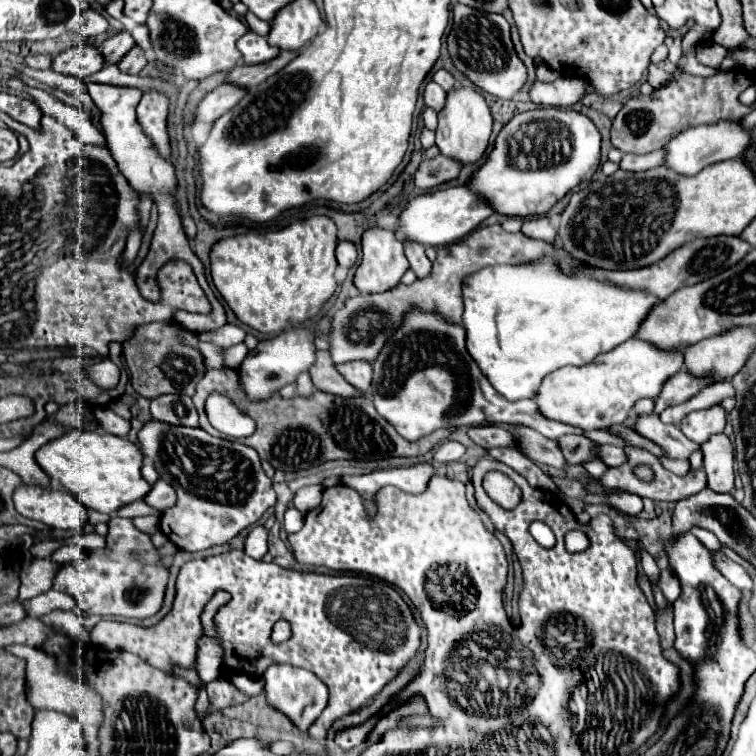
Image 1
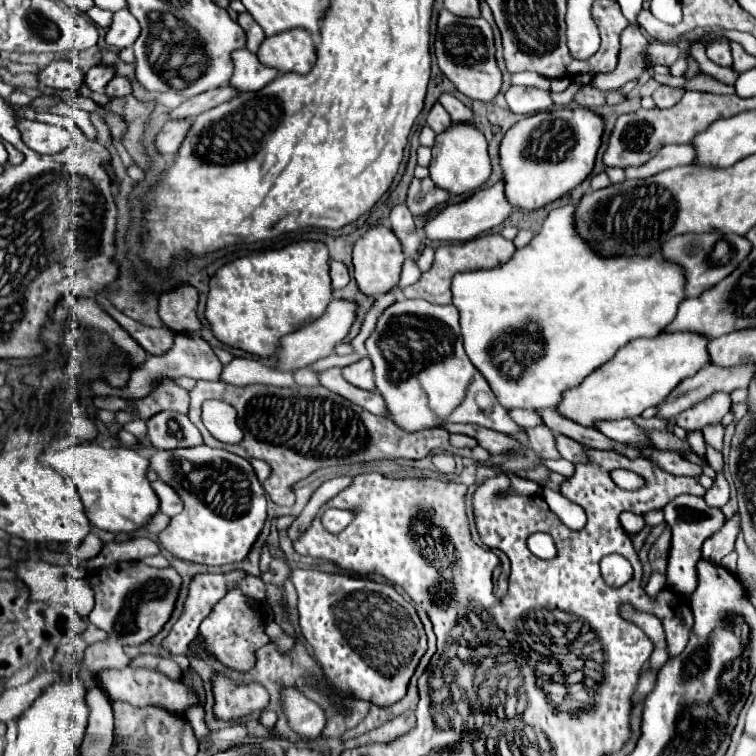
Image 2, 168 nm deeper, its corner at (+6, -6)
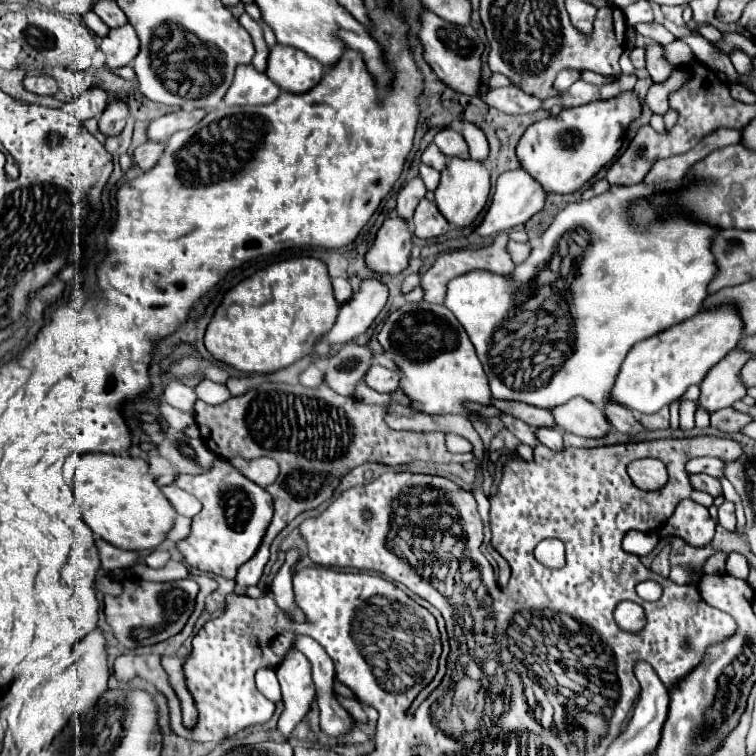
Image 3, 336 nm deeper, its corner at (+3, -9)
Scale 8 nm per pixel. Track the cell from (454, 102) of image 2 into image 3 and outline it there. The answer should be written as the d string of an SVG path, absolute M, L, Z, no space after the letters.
M463 121L463 137L469 145L471 159L485 163L487 155L489 155L489 143L487 143L487 137L483 135L483 131L479 127L475 127L473 123Z

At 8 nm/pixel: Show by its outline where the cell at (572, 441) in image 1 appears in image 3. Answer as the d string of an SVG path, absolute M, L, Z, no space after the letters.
M503 413L501 415L501 421L505 423L505 427L521 441L521 443L525 443L525 445L529 445L529 447L535 447L535 433L533 433L533 429L527 425L527 423L523 423L521 419L515 419L515 417L511 417L511 415L507 415L507 413Z

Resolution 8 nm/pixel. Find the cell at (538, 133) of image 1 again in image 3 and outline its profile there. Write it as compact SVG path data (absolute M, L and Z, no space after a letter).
M635 91L621 93L613 99L591 101L581 107L561 109L557 117L547 117L531 125L517 145L521 167L535 177L547 193L579 191L593 175L599 173L621 149L627 127L643 113L643 99Z

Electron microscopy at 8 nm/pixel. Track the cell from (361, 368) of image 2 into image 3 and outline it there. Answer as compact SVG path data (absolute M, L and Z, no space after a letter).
M373 365L363 381L379 393L393 393L399 387L399 375L383 365Z

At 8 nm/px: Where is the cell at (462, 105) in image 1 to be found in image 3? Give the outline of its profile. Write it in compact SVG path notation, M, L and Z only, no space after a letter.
M449 159L449 167L441 173L441 183L435 191L435 203L439 213L447 219L447 223L463 229L469 227L479 213L485 209L487 201L489 201L489 169L485 167L485 163L479 161L459 161L459 159Z

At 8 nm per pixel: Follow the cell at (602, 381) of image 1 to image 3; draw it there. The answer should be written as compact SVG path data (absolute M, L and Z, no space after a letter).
M735 305L703 309L695 317L635 345L623 361L609 397L623 401L623 405L629 409L641 413L657 413L663 405L679 401L689 385L699 385L707 371L739 345L743 335L743 319Z

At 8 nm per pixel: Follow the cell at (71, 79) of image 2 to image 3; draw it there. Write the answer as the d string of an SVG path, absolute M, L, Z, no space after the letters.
M25 77L23 87L35 95L55 95L59 91L57 81L53 77Z

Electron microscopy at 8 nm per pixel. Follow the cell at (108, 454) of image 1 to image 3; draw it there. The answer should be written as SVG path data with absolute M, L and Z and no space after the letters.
M107 453L81 455L73 481L73 493L83 521L95 533L95 537L127 551L157 549L165 541L177 517L177 511L155 483L147 461L135 457Z

